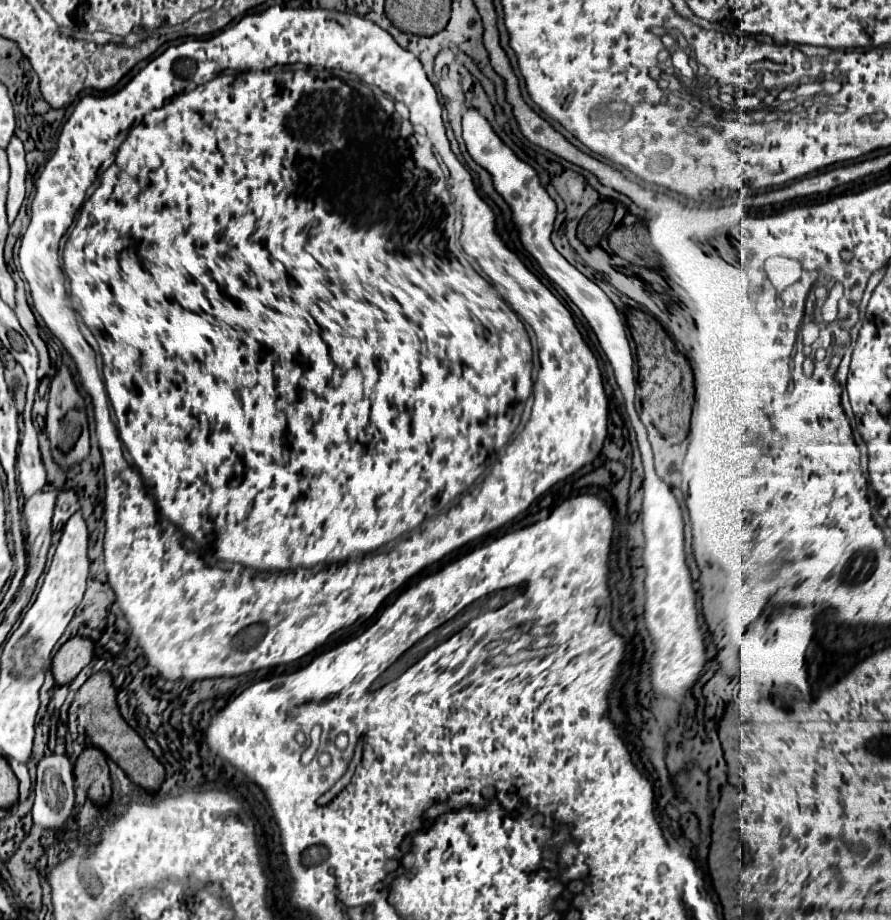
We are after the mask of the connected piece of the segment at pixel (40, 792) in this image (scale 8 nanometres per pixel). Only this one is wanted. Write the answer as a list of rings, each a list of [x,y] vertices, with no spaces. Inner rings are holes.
[[[51,754],[37,766],[33,822],[51,830],[61,828],[73,808],[73,764],[65,754]]]

